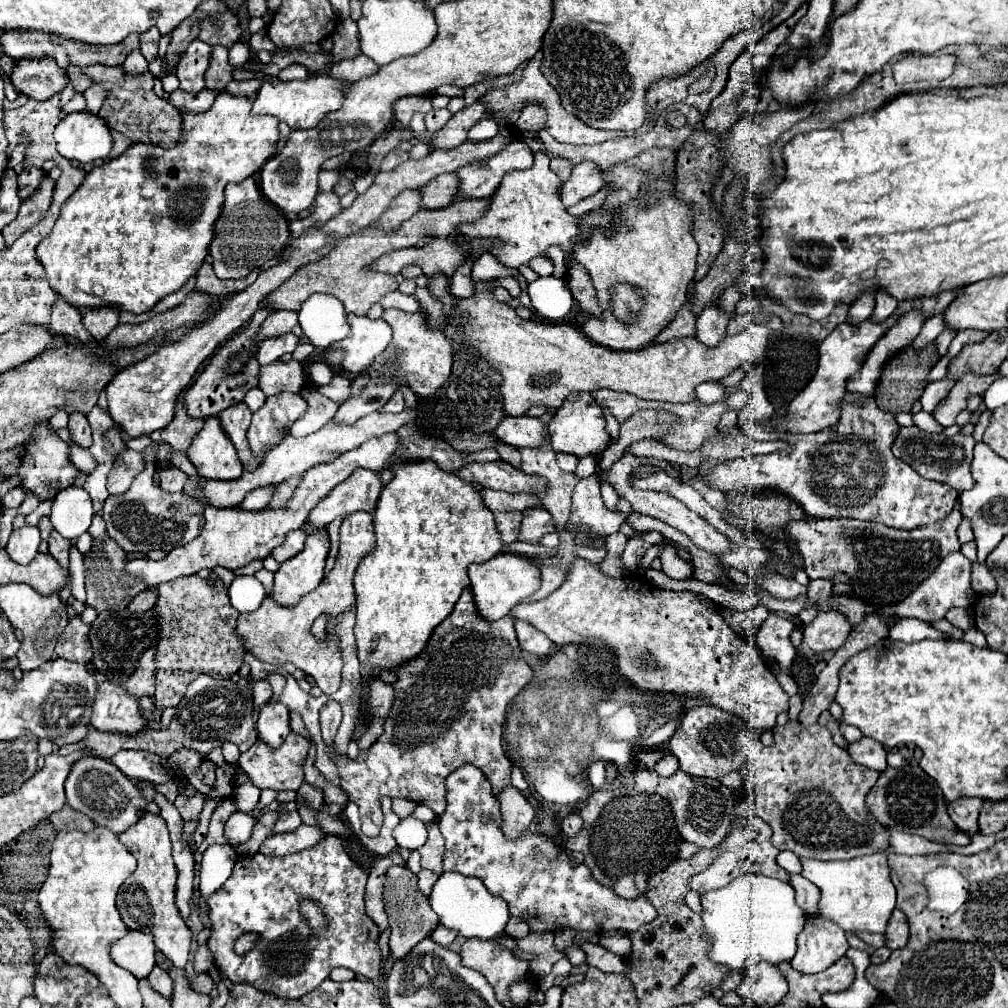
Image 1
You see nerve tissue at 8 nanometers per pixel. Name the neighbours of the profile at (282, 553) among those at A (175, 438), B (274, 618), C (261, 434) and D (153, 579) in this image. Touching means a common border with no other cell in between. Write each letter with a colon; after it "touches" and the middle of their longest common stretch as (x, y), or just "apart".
A: apart
B: apart
C: apart
D: touches (284, 538)

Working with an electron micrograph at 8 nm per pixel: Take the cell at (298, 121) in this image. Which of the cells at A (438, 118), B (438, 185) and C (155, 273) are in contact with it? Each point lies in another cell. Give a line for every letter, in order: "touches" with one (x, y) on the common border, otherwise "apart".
A: apart
B: apart
C: touches (262, 114)

